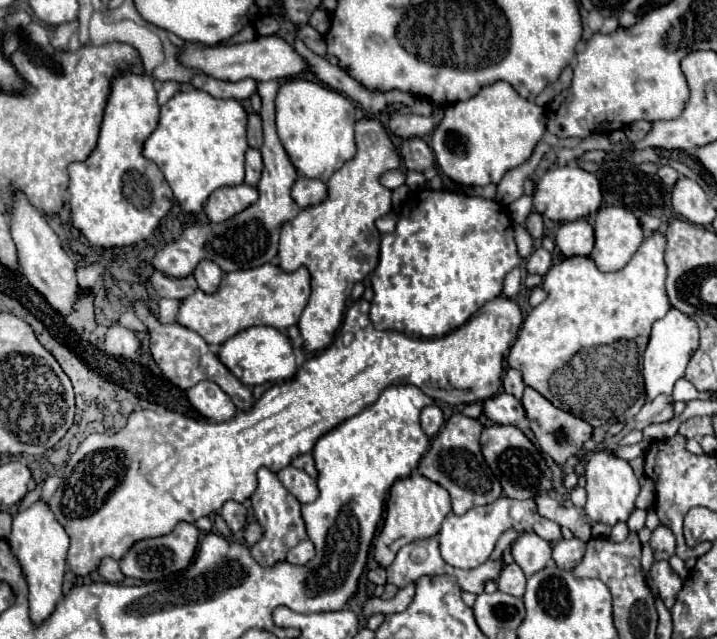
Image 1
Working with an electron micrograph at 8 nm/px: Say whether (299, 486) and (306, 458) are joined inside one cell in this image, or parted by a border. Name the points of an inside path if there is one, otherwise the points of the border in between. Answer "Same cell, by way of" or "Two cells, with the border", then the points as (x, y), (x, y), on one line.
Two cells, with the border (291, 464), (293, 465), (293, 467), (297, 467), (297, 469), (303, 470), (305, 471), (305, 473), (311, 475), (311, 477), (316, 478)

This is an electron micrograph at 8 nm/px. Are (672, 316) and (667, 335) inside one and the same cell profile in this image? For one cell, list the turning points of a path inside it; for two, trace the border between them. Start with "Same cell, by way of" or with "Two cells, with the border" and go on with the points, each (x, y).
Same cell, by way of (672, 326)

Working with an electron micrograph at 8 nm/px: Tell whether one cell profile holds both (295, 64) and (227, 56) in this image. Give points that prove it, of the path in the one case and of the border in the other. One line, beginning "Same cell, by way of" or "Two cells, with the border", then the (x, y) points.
Same cell, by way of (268, 44)

